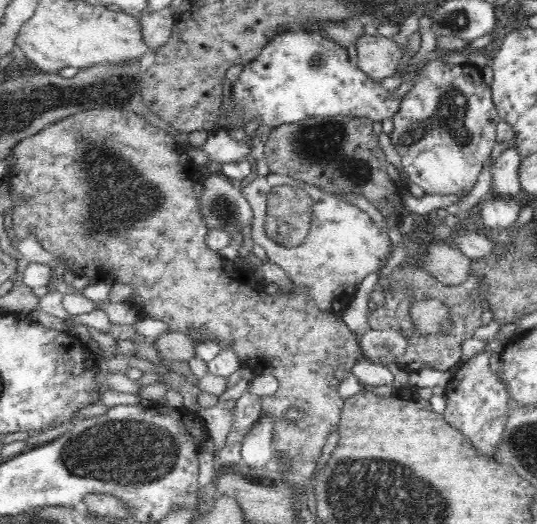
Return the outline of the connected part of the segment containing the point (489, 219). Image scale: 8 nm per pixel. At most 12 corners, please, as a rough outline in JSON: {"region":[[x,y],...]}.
{"region":[[514,200],[481,202],[482,226],[507,229],[520,207]]}

